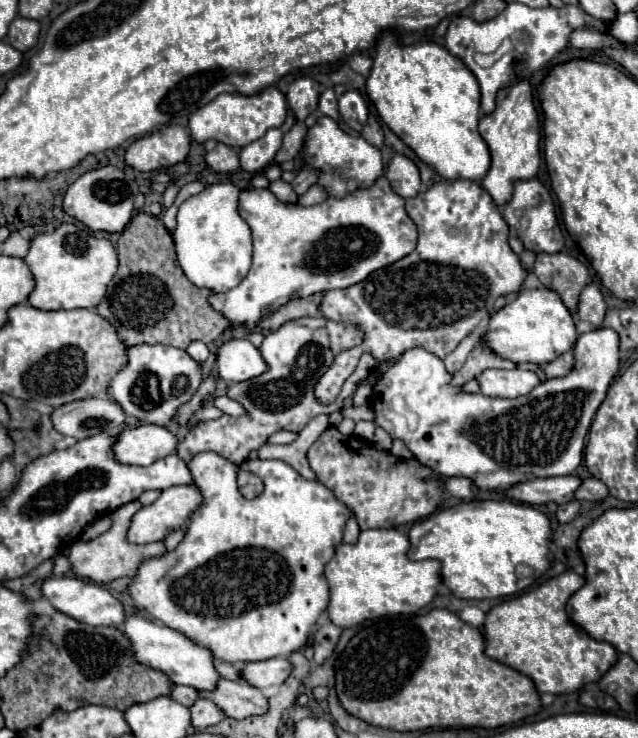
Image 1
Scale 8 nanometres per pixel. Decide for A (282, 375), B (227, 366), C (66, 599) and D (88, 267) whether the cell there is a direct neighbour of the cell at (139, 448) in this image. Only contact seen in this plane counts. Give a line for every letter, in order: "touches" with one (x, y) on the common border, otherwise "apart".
A: touches (176, 445)
B: apart
C: apart
D: apart

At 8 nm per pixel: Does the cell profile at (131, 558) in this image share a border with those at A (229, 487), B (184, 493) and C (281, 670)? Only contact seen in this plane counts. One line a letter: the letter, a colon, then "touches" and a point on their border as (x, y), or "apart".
A: touches (146, 559)
B: touches (129, 526)
C: apart

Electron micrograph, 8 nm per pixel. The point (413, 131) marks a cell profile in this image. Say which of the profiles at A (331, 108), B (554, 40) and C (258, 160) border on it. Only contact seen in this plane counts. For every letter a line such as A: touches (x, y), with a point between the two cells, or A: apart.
A: apart
B: touches (469, 71)
C: apart

